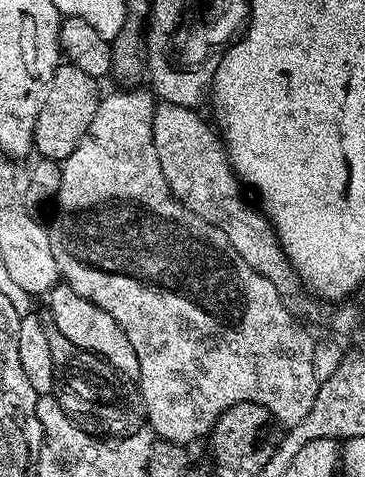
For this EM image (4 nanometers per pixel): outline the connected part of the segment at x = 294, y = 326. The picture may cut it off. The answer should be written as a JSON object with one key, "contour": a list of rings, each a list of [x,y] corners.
{"contour":[[[119,88],[116,94],[100,97],[97,113],[94,114],[85,136],[69,152],[69,156],[62,162],[61,188],[55,197],[53,211],[55,215],[49,221],[49,244],[53,244],[53,260],[57,260],[60,279],[66,285],[77,292],[77,296],[85,296],[97,308],[109,312],[113,320],[129,336],[129,344],[133,344],[133,352],[137,352],[137,364],[139,365],[139,376],[137,385],[143,403],[147,409],[146,425],[155,431],[156,439],[163,439],[175,443],[190,444],[195,438],[195,422],[214,423],[221,416],[223,410],[227,410],[233,404],[252,402],[269,408],[276,423],[280,427],[290,428],[301,424],[305,416],[309,416],[309,408],[313,408],[313,400],[317,400],[317,392],[321,379],[313,372],[313,352],[317,345],[316,339],[311,339],[311,334],[294,318],[296,315],[289,309],[288,303],[273,288],[261,272],[253,272],[241,256],[233,252],[233,244],[225,240],[225,232],[213,228],[201,216],[189,212],[173,192],[165,176],[161,172],[161,164],[157,164],[157,148],[153,148],[153,112],[157,105],[157,99],[150,89],[147,88]]]}

